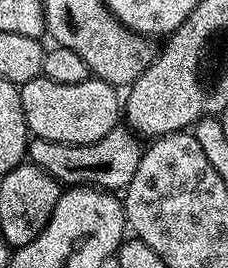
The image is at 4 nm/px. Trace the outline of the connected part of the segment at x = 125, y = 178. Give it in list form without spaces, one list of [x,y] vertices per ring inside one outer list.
[[[116,126],[112,132],[105,134],[95,144],[54,144],[45,138],[31,138],[27,142],[27,160],[43,168],[53,179],[63,186],[90,186],[108,190],[123,190],[129,182],[133,182],[133,173],[137,171],[137,162],[141,162],[144,145],[140,137],[132,133],[126,126]]]

